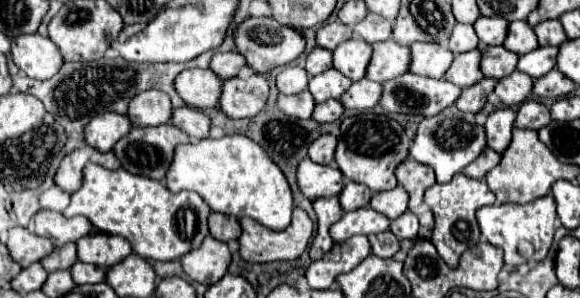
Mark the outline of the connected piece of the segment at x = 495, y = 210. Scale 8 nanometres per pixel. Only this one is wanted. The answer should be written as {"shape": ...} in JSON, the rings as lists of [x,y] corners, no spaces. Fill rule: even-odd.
{"shape":[[[546,195],[534,203],[526,203],[526,205],[490,205],[490,207],[482,207],[476,213],[478,225],[482,235],[494,245],[500,247],[504,251],[504,261],[510,267],[518,267],[520,263],[526,263],[528,259],[520,253],[520,243],[528,241],[534,247],[534,253],[530,259],[534,261],[542,261],[552,245],[552,237],[554,237],[554,221],[556,221],[556,203],[552,195]]]}

